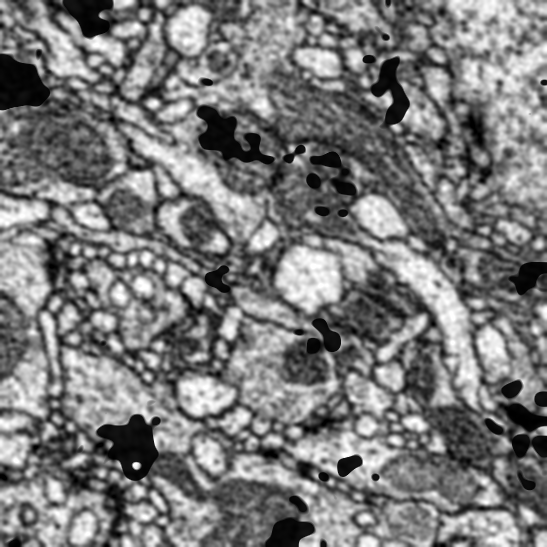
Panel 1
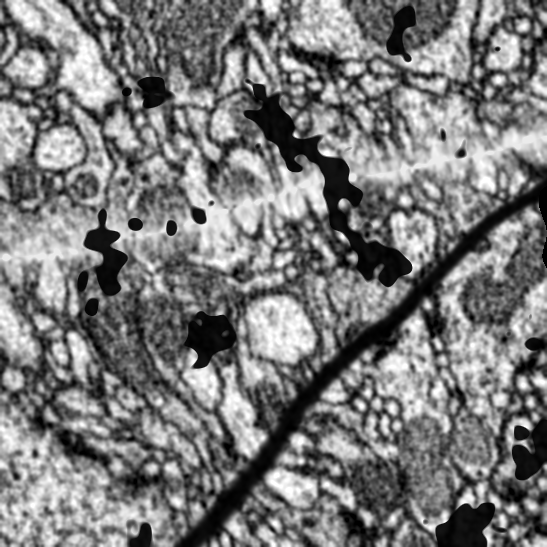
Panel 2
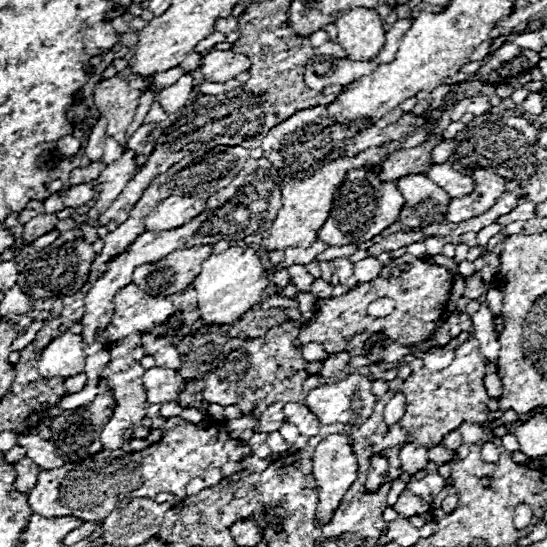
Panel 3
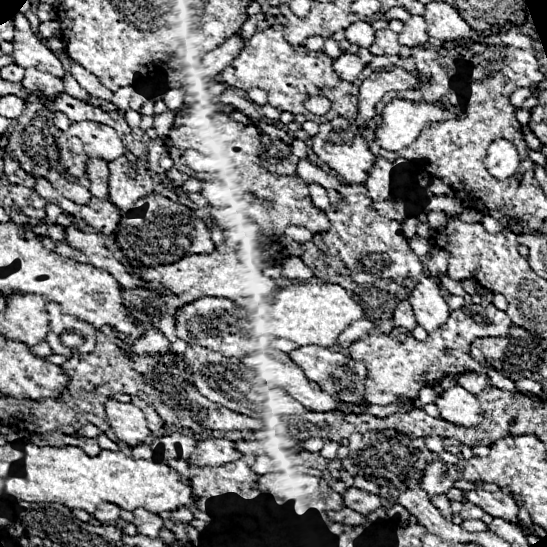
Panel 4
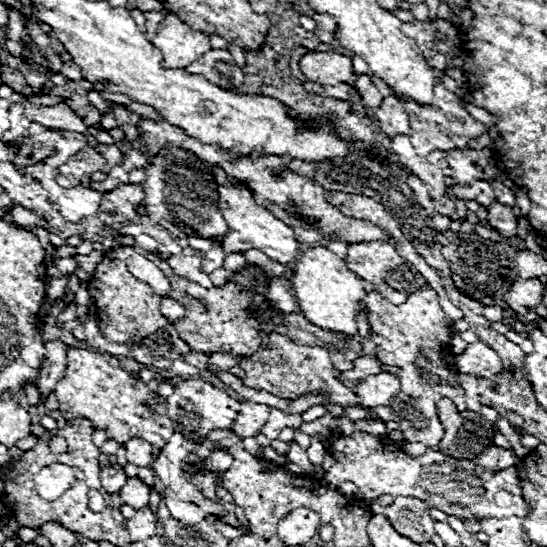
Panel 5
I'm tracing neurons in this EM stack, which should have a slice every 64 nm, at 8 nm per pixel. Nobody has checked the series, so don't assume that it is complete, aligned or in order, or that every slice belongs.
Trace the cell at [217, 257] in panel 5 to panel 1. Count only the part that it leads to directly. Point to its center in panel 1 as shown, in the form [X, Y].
[193, 288]

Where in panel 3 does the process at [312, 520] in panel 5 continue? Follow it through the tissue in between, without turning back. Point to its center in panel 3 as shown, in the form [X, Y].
[246, 533]

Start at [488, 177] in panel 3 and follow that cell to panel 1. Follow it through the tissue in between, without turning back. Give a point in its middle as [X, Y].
[91, 216]

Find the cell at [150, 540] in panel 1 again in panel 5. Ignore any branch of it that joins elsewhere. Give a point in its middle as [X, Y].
[143, 525]

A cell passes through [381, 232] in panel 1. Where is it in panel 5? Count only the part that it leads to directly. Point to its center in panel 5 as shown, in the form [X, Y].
[361, 207]

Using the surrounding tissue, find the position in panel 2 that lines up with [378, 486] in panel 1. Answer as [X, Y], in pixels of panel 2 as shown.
[442, 401]

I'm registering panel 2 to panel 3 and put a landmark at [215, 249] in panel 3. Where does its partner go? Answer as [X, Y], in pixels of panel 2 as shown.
[244, 341]

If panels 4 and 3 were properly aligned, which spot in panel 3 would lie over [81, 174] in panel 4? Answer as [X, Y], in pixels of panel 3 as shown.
[454, 167]

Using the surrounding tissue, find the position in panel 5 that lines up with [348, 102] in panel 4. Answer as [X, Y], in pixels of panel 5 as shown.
[166, 434]

